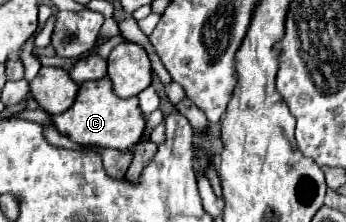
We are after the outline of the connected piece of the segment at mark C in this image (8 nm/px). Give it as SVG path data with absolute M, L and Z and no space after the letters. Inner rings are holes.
M108 78L92 80L80 86L76 102L62 114L52 116L54 126L60 134L72 138L82 146L94 148L114 148L114 150L130 150L142 138L146 120L138 106L138 98L118 98L112 92L112 84Z

